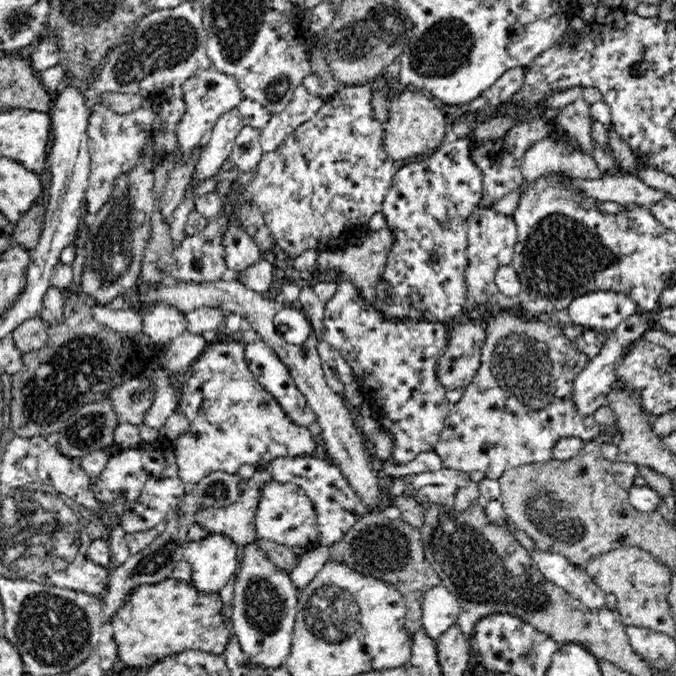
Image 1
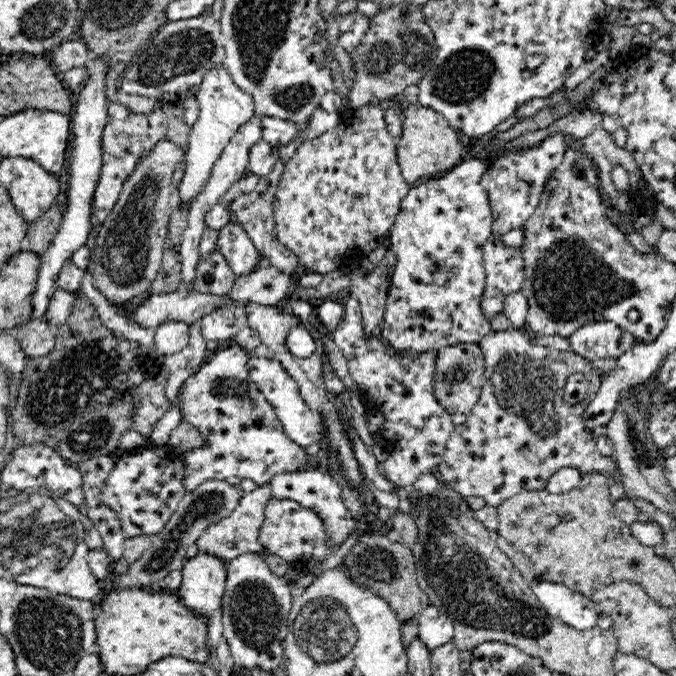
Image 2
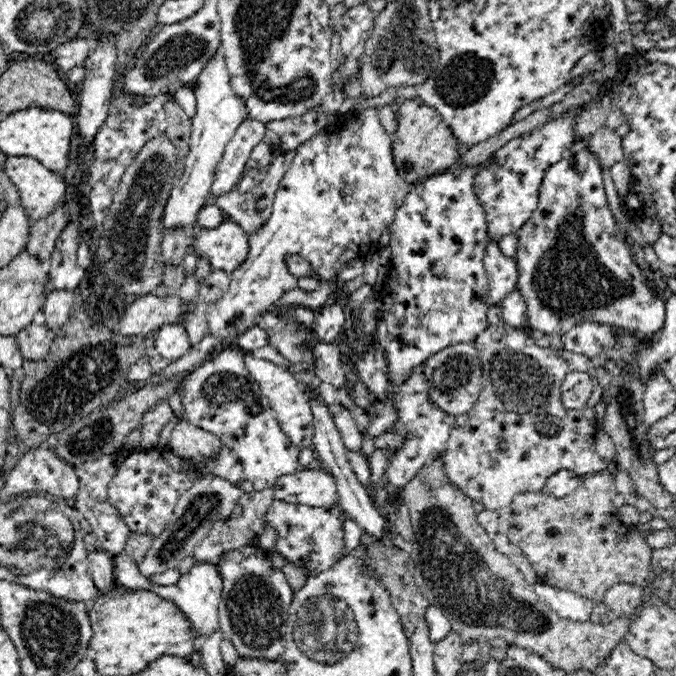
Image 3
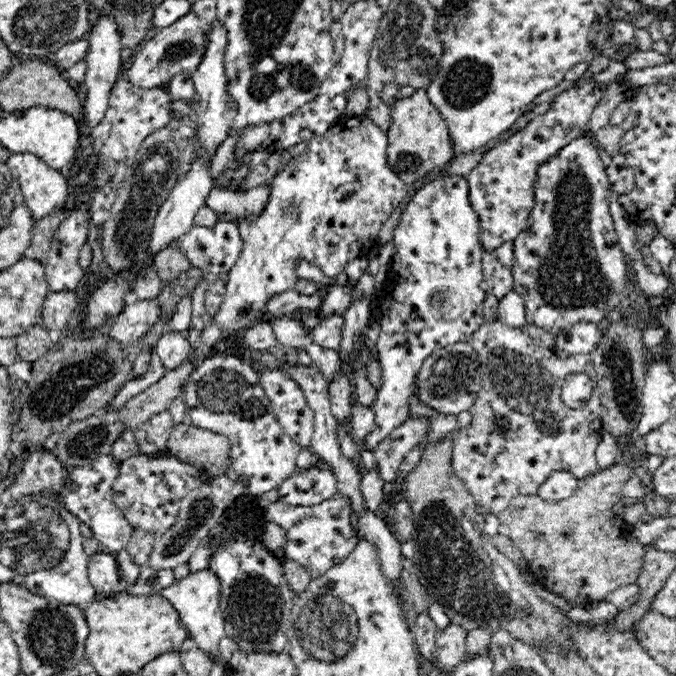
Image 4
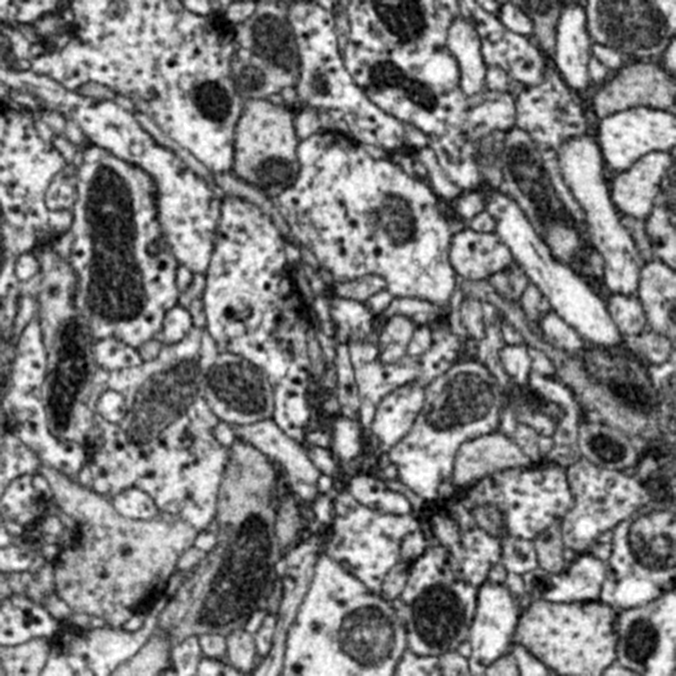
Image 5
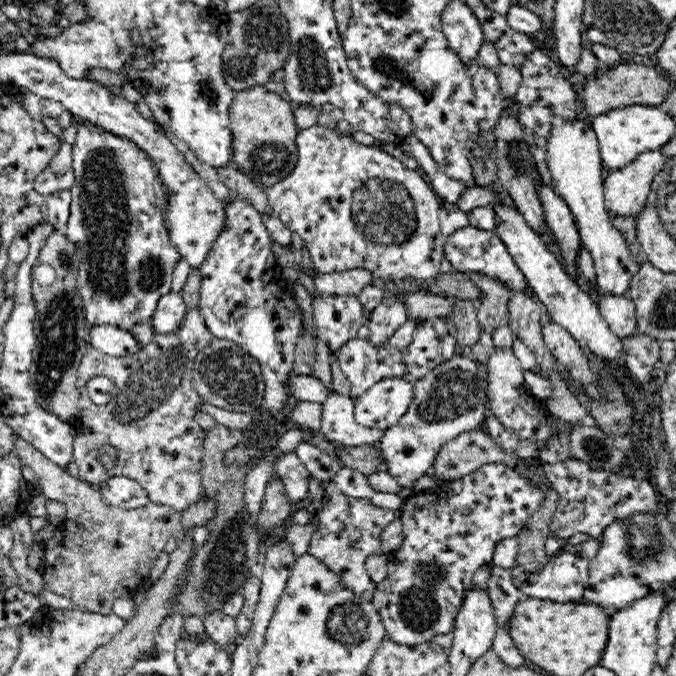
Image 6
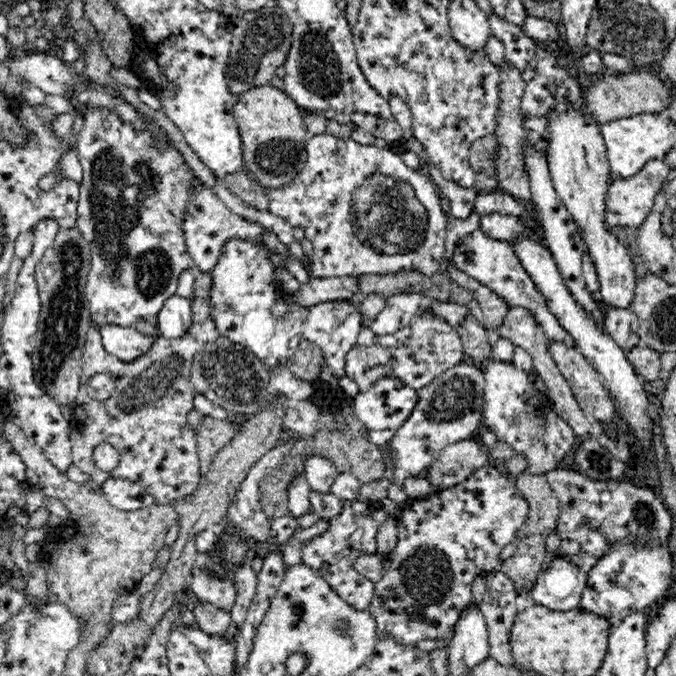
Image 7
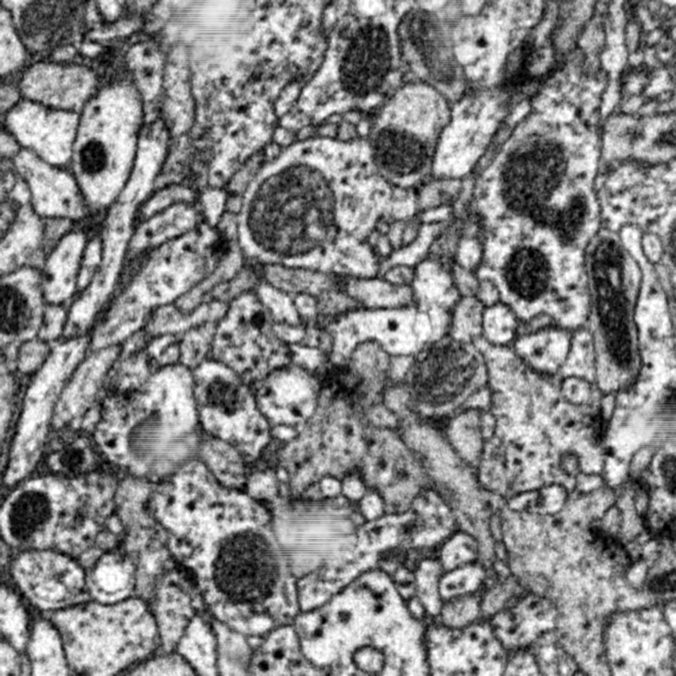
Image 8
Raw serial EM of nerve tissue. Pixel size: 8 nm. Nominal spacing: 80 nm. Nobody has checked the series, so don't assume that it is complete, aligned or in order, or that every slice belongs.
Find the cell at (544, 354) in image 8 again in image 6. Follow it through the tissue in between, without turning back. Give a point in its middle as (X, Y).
(113, 341)

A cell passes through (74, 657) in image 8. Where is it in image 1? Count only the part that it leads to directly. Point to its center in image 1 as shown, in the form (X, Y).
(166, 617)

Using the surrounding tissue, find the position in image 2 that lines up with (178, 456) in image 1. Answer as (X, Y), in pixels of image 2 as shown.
(179, 465)

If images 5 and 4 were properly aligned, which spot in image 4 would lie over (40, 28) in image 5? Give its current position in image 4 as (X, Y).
(637, 11)

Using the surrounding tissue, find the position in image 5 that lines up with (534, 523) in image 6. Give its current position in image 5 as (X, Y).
(550, 527)

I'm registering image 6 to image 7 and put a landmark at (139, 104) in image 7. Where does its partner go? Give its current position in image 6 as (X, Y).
(132, 106)

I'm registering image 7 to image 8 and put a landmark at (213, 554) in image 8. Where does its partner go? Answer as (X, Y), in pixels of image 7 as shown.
(459, 559)

